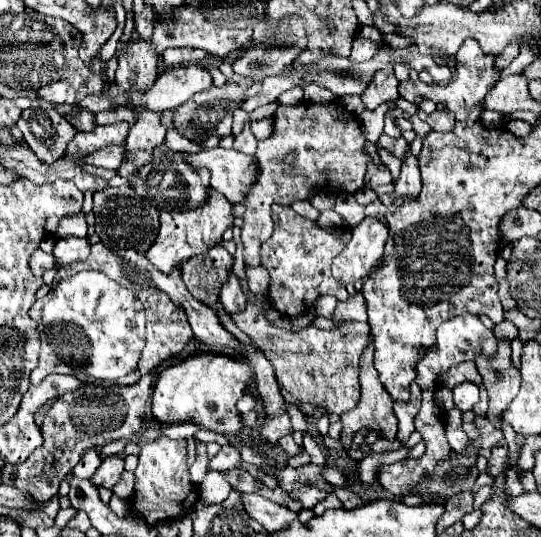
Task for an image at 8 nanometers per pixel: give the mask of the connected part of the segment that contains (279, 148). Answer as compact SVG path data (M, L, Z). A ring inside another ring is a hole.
M300 103L300 105L280 105L274 113L274 133L258 143L258 163L260 163L260 175L256 183L252 185L250 193L246 195L246 213L244 213L244 225L242 225L242 245L244 245L244 261L246 267L258 267L260 265L260 245L272 235L274 223L270 219L270 207L272 203L292 205L298 199L306 199L308 193L314 189L322 189L322 183L328 189L338 189L344 193L356 193L364 187L364 175L368 171L370 155L364 151L364 135L360 129L360 123L354 115L350 115L342 105L314 105L314 103ZM288 151L296 153L296 167L282 163L284 155Z

